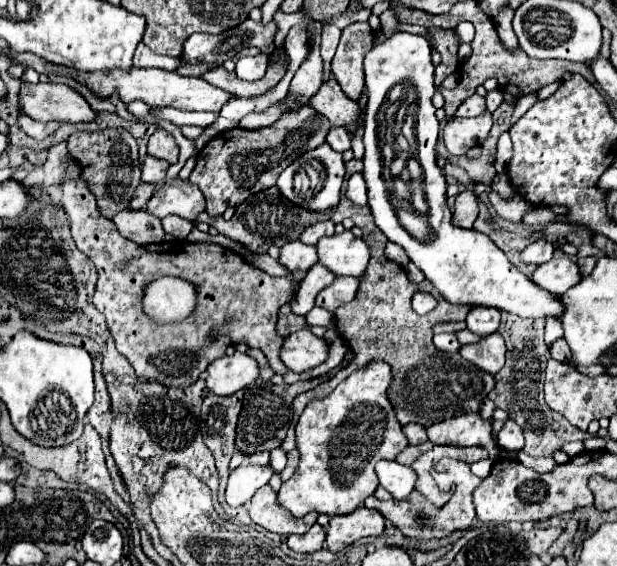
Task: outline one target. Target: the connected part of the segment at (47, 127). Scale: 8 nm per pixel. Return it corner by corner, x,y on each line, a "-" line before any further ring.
20,115
18,123
20,123
20,127
22,127
30,137
34,137
34,139
44,139
46,135
54,133
54,131
60,127
60,123
58,123
58,121
40,123
40,121
34,121
34,119
26,117
26,115

